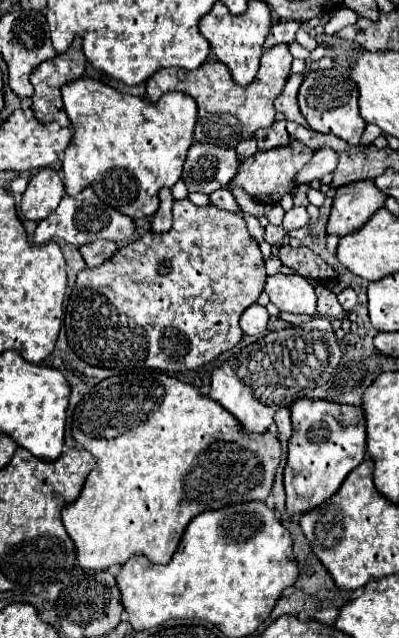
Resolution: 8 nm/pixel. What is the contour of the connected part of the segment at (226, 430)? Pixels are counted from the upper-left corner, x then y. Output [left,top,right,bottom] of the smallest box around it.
[62,371,282,571]

